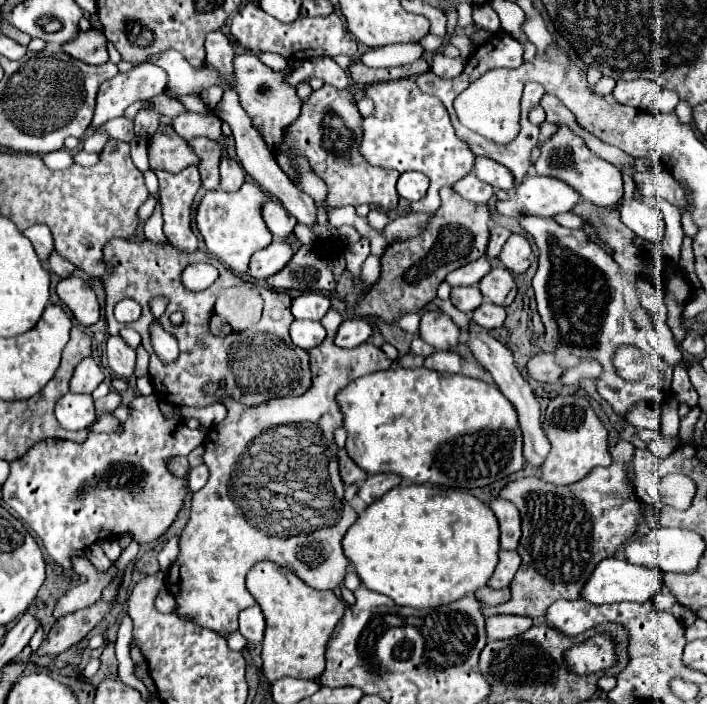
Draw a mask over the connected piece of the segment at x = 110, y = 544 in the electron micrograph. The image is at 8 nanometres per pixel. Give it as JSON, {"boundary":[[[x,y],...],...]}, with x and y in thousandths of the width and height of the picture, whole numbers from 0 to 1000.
{"boundary":[[[163,764],[147,767],[147,770],[144,770],[144,778],[147,778],[150,790],[153,790],[158,798],[164,798],[164,795],[170,793],[170,787],[173,787],[173,776],[167,773],[165,766]]]}

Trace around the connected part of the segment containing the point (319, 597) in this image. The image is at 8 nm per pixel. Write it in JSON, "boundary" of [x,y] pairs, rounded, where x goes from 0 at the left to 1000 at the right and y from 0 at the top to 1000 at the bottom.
{"boundary":[[[382,795],[365,798],[348,818],[348,835],[371,864],[376,878],[376,898],[371,912],[371,955],[388,969],[399,960],[444,963],[458,952],[461,912],[484,878],[489,858],[472,841],[453,841],[430,830],[413,810]]]}

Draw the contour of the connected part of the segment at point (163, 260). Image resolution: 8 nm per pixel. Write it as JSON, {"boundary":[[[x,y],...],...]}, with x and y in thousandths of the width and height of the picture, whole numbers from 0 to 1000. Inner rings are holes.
{"boundary":[[[161,338],[147,349],[147,366],[144,372],[153,378],[153,386],[144,392],[144,403],[150,412],[150,452],[153,452],[153,472],[167,474],[167,469],[175,463],[170,460],[158,440],[164,429],[173,423],[190,423],[201,435],[201,449],[192,457],[184,457],[181,463],[198,472],[201,489],[212,503],[212,520],[209,531],[218,545],[218,557],[226,568],[235,568],[246,577],[294,577],[311,568],[311,563],[328,563],[339,568],[342,574],[365,574],[390,563],[419,563],[436,554],[438,548],[438,520],[436,520],[436,500],[416,491],[407,466],[416,457],[410,443],[410,418],[385,412],[371,406],[368,420],[373,423],[373,446],[368,457],[345,472],[325,474],[320,480],[306,480],[294,469],[297,440],[303,438],[303,420],[308,420],[311,412],[320,412],[331,406],[334,392],[303,364],[291,364],[289,358],[279,355],[274,359],[249,355],[240,347],[221,347],[215,341],[170,341]],[[272,372],[294,372],[308,381],[311,392],[308,398],[286,412],[272,415],[260,409],[257,403],[257,384]],[[218,420],[235,420],[240,426],[235,443],[221,455],[209,438],[212,423]],[[255,442],[260,446],[260,460],[255,466],[246,466],[240,460],[239,447]],[[223,457],[235,472],[249,477],[255,506],[235,517],[223,509],[212,489],[212,463]],[[294,545],[311,545],[311,551],[303,560],[294,560]]]}

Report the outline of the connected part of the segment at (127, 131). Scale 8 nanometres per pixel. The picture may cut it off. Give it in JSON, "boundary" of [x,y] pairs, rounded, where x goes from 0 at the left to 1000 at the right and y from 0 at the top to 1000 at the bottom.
{"boundary":[[[170,166],[150,173],[137,182],[137,188],[150,188],[163,199],[182,203],[191,193],[188,185],[188,172]]]}

